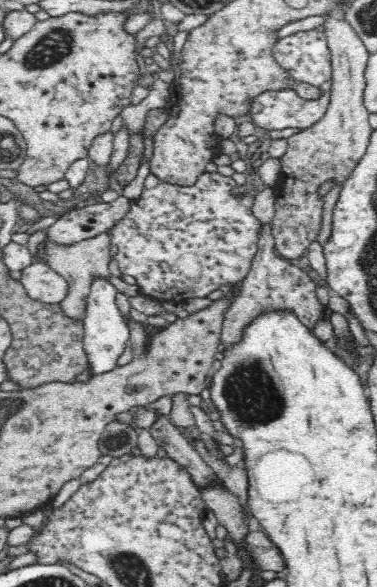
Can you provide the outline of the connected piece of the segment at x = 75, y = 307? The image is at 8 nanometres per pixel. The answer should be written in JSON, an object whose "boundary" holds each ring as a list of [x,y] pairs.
{"boundary":[[[109,233],[98,234],[94,238],[81,240],[74,244],[60,244],[52,241],[50,237],[43,240],[43,255],[50,268],[53,268],[58,274],[66,279],[69,290],[67,298],[60,304],[67,316],[73,320],[83,320],[87,306],[87,297],[91,292],[92,282],[101,278],[110,281],[112,274],[108,271],[110,268],[109,250]]]}

